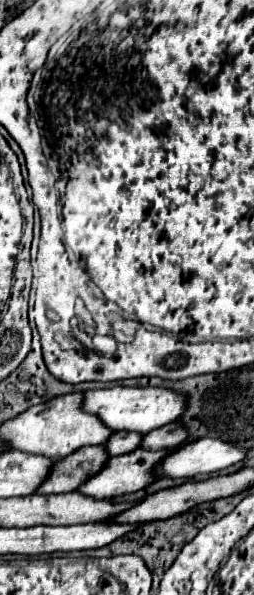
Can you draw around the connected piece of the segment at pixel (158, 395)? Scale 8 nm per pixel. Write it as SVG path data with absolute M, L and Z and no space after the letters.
M110 387L110 389L96 389L86 391L82 399L82 409L92 413L104 421L114 431L134 431L134 433L148 433L158 429L166 423L176 421L184 411L186 397L174 393L170 389L160 387Z

